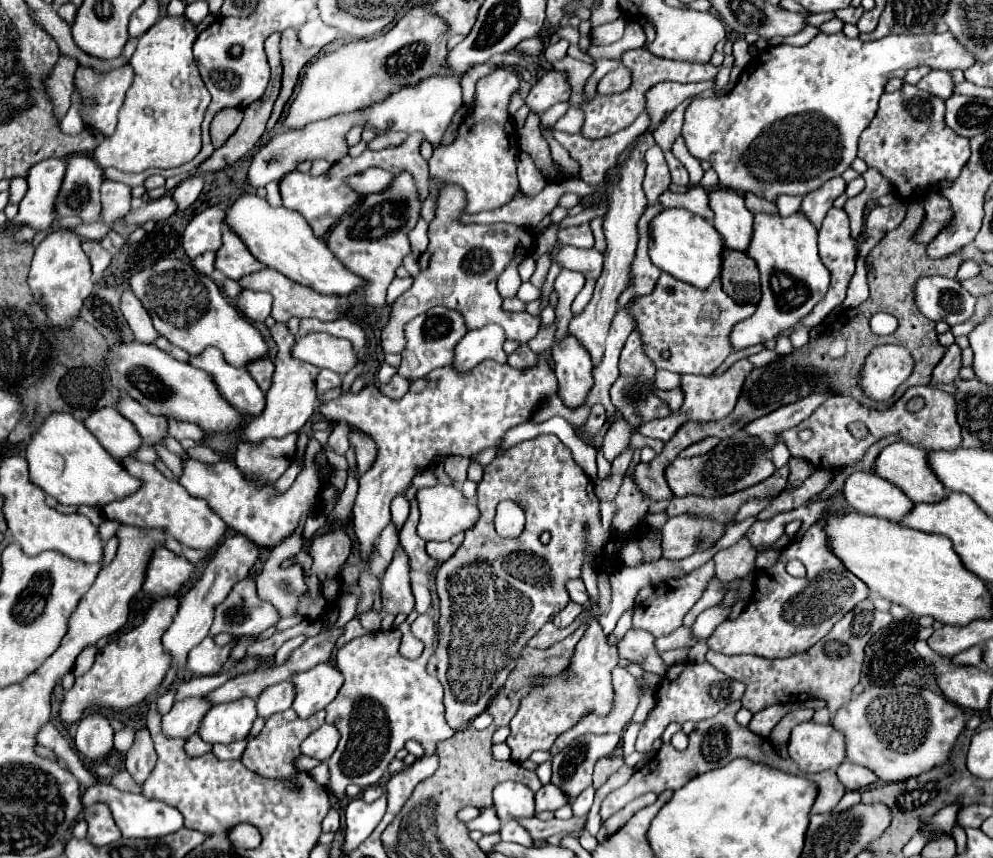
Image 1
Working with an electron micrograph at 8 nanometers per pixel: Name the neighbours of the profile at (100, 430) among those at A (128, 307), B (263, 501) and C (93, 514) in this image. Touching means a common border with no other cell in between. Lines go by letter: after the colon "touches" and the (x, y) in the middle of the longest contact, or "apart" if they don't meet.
A: apart
B: apart
C: apart

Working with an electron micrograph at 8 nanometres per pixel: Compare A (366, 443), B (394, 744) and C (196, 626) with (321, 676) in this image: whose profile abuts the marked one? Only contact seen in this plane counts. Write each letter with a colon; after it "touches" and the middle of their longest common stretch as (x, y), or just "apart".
A: apart
B: touches (339, 688)
C: apart

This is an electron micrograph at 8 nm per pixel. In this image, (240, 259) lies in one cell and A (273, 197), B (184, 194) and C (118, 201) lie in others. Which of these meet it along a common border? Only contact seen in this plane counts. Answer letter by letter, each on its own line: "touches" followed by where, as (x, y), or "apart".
A: apart
B: apart
C: apart

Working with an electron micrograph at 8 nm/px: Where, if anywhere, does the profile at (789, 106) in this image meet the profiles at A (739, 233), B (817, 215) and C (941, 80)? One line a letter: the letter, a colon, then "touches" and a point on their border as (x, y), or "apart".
A: touches (731, 189)
B: touches (821, 184)
C: touches (941, 69)

